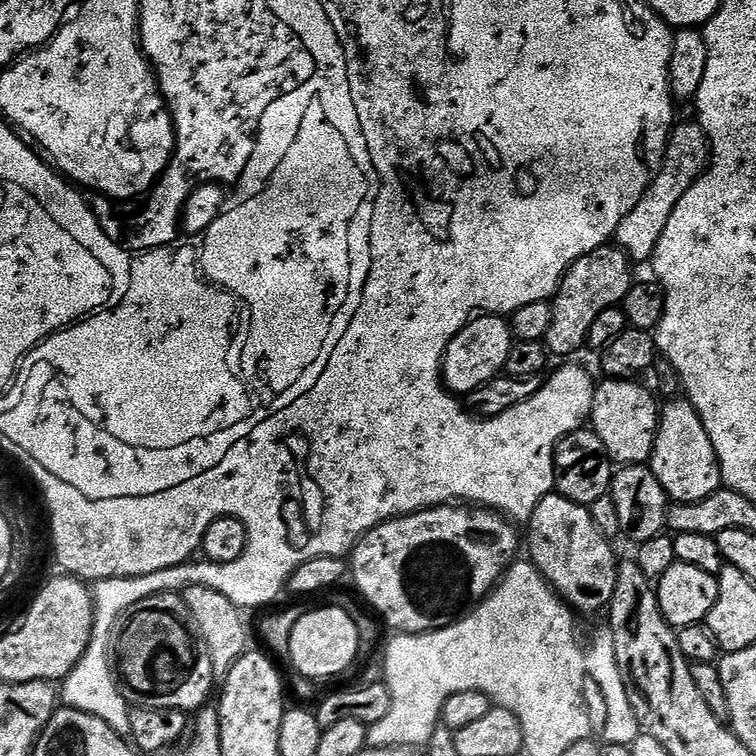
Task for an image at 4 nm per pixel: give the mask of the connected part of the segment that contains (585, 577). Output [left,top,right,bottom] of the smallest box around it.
[526,494,618,613]

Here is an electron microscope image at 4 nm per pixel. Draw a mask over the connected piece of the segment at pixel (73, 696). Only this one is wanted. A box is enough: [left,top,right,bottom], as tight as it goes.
[62,562,234,734]

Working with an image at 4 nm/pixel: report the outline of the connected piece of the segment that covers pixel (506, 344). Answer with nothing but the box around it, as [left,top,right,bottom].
[442,314,513,394]

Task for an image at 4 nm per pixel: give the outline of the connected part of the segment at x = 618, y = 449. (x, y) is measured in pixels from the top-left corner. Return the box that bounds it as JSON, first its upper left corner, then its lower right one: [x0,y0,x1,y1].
[590,378,661,465]

